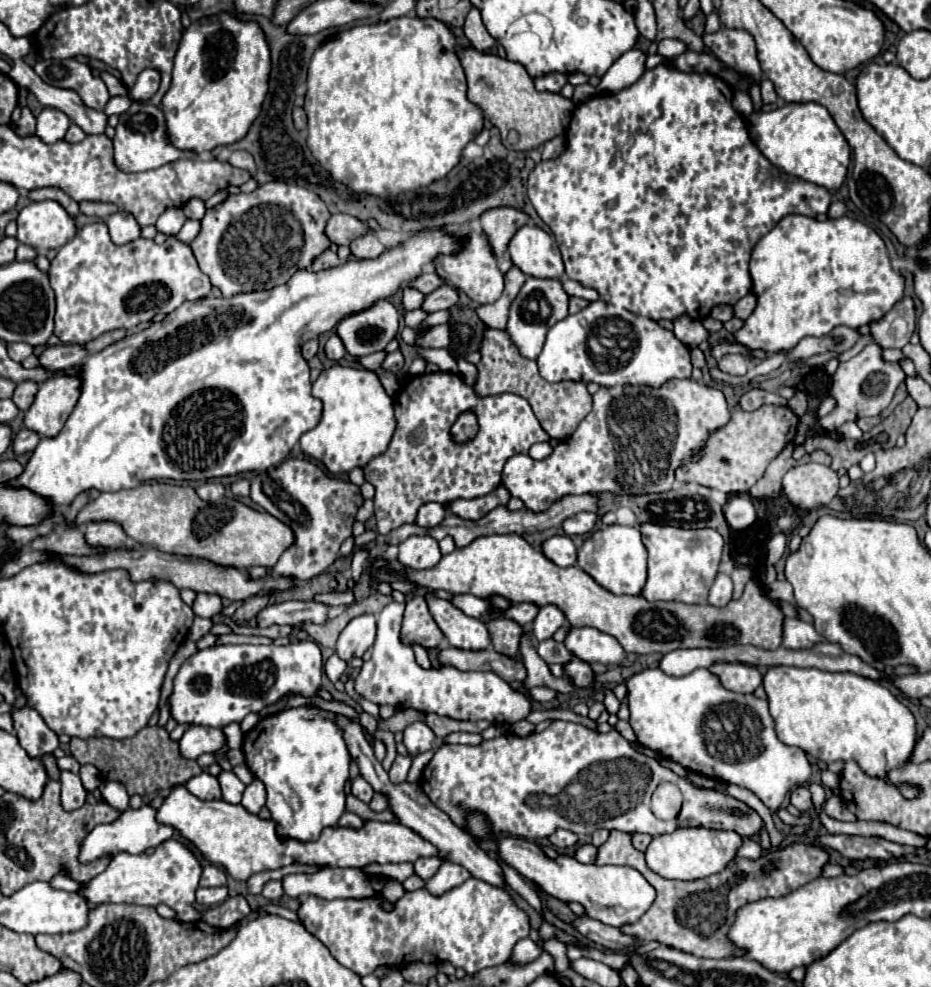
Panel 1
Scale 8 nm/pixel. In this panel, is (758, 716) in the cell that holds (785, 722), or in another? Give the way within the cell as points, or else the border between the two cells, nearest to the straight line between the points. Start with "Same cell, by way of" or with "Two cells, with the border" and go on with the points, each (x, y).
Two cells, with the border (767, 700), (770, 715), (774, 720), (776, 737), (782, 743), (786, 743), (786, 745), (800, 747), (811, 759)

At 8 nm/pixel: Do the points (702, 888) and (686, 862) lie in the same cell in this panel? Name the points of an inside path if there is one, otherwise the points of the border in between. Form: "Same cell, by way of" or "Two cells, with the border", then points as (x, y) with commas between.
Two cells, with the border (647, 865), (654, 873), (664, 877), (664, 879), (693, 881), (694, 879), (703, 879), (704, 877), (721, 873), (732, 861)

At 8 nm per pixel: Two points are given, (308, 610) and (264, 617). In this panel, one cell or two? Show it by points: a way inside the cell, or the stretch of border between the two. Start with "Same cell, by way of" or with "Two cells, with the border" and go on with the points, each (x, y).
Same cell, by way of (285, 617)

